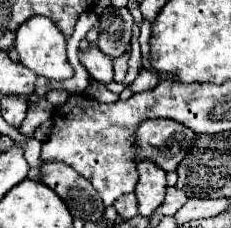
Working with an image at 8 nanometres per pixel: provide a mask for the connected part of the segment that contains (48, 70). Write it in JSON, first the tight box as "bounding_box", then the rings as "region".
{"bounding_box":[16,16,74,80],"region":[[[34,16],[20,26],[20,30],[16,32],[16,50],[20,62],[38,76],[44,76],[48,80],[68,80],[74,76],[74,68],[70,66],[66,56],[66,38],[58,30],[58,26],[44,16]]]}

